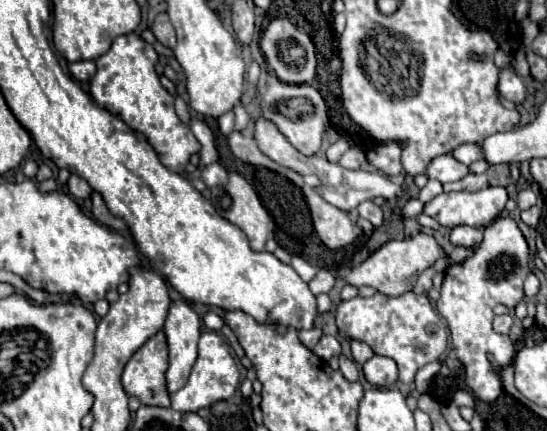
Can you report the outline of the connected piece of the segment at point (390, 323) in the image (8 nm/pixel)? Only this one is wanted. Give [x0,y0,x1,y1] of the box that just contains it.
[336,291,448,385]

